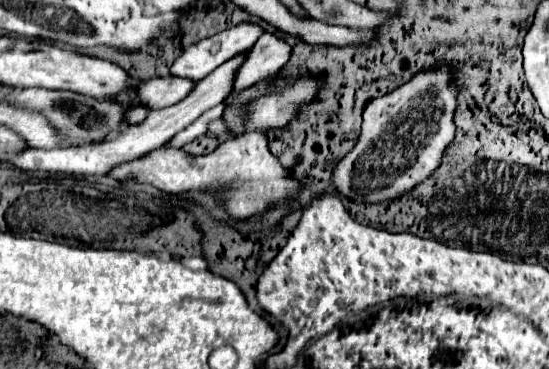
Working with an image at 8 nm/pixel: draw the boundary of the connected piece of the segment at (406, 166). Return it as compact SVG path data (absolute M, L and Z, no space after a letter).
M441 63L427 71L419 71L407 81L399 85L395 91L373 99L363 111L363 125L361 135L353 147L333 169L331 183L335 191L353 201L353 203L383 203L393 201L399 195L415 189L419 179L429 179L443 163L443 155L447 147L455 141L455 109L457 109L457 95L463 89L463 73L455 67L455 63Z

